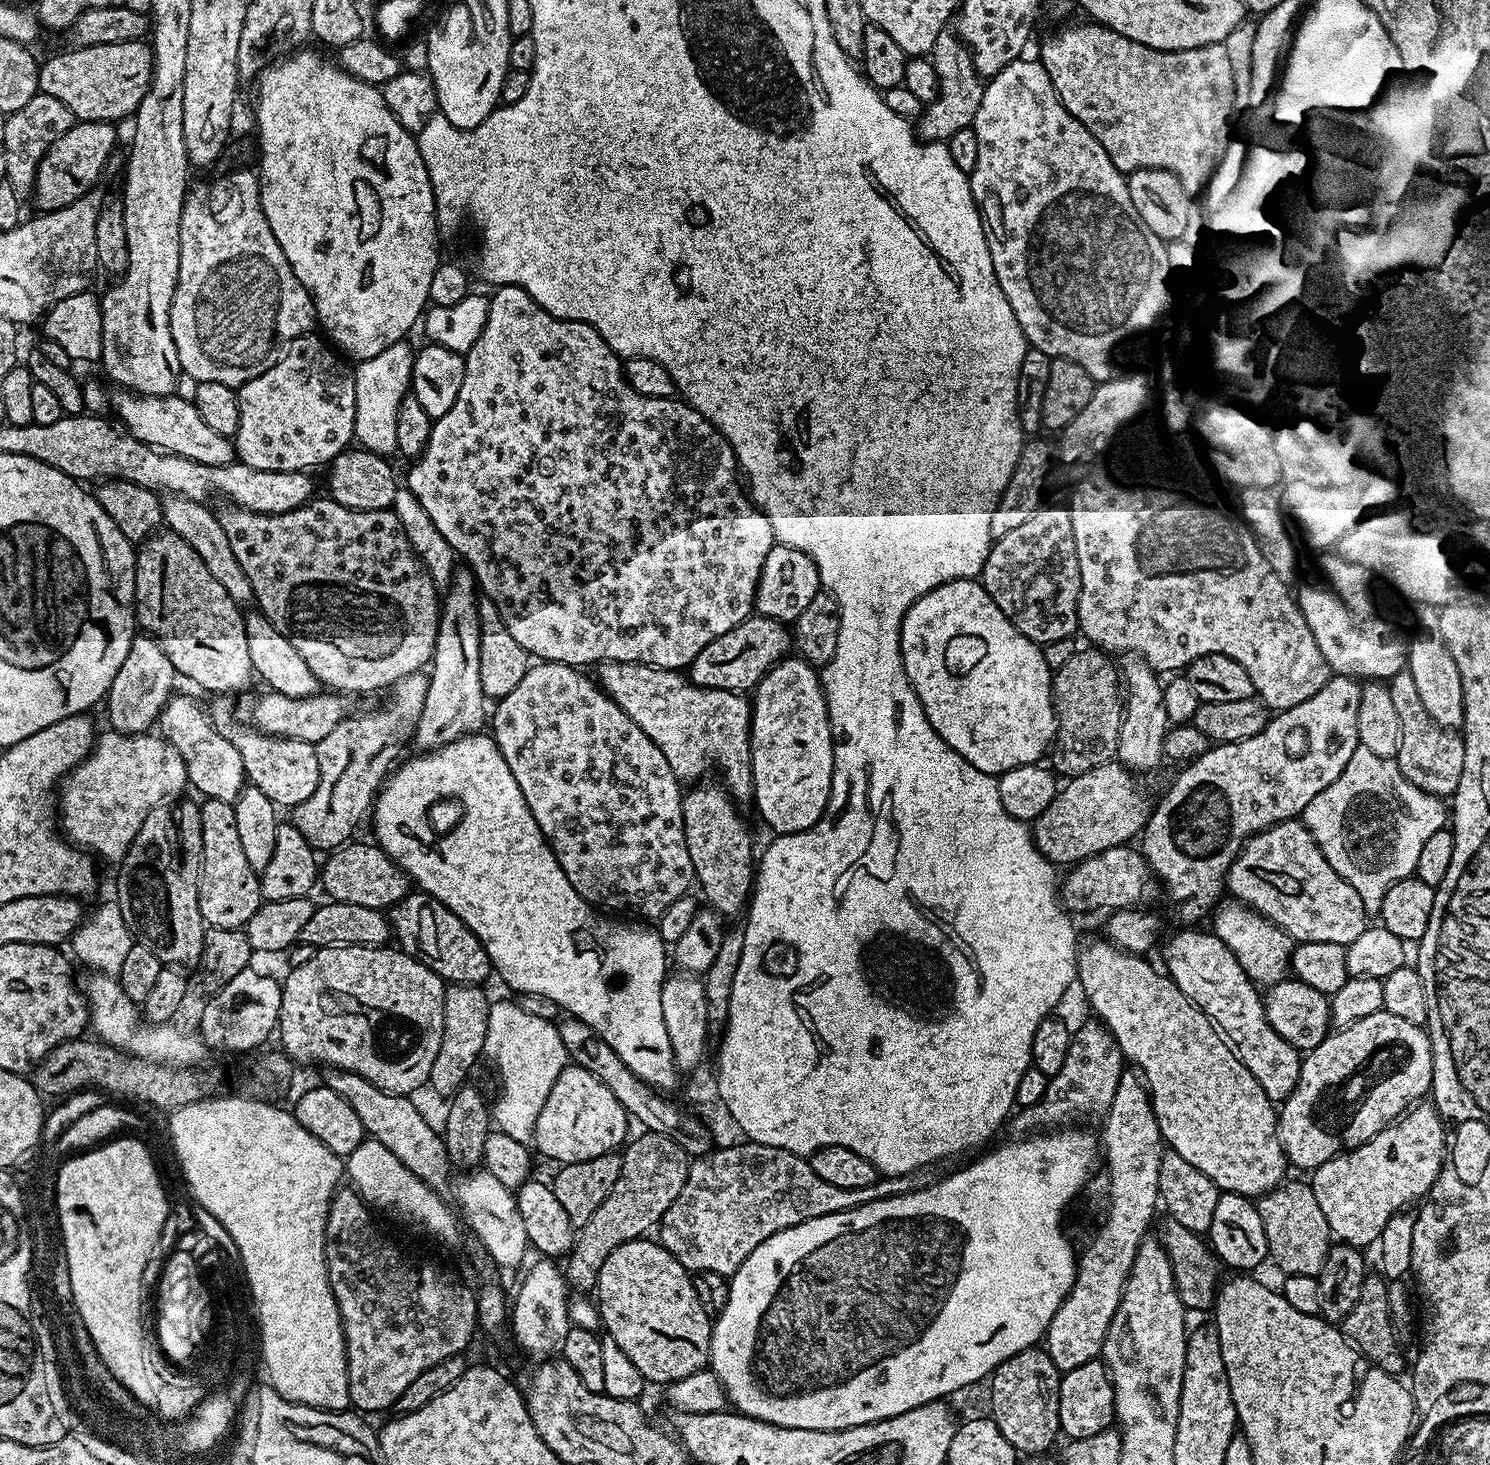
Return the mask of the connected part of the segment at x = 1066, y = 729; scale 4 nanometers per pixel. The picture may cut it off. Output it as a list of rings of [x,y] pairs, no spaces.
[[[1088,651],[1092,652],[1075,652],[1066,666],[1055,669],[1052,677],[1056,738],[1050,749],[1050,764],[1064,778],[1086,774],[1094,766],[1109,763],[1116,756],[1122,715],[1122,688],[1118,683],[1118,672],[1108,665],[1109,657],[1103,651]]]

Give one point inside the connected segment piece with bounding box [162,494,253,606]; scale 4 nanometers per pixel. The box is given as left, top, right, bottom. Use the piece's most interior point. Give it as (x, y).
(191, 519)

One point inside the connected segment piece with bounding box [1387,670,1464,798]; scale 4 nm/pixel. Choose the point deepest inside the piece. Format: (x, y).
(1430, 756)

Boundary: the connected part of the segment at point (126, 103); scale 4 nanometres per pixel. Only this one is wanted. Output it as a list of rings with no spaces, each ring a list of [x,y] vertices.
[[[144,40],[134,42],[118,42],[106,46],[90,46],[89,48],[72,48],[68,52],[60,52],[48,61],[39,65],[39,91],[50,94],[50,98],[58,98],[64,103],[77,121],[107,120],[120,122],[123,116],[131,117],[136,107],[142,102],[152,82],[152,50]]]

